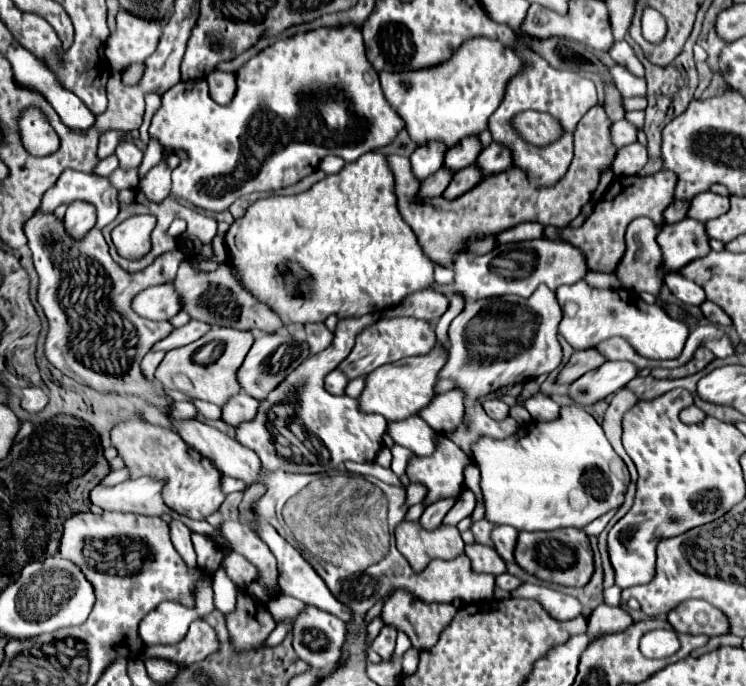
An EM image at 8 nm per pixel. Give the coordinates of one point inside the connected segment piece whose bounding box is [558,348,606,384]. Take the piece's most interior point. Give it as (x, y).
(582, 362)

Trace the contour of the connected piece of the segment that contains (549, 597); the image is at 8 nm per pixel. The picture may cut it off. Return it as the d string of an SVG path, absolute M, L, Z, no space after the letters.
M524 584L524 586L520 586L518 592L512 592L512 596L534 598L556 620L570 620L570 618L576 618L582 612L582 606L574 596L568 596L568 594L554 590L550 586Z

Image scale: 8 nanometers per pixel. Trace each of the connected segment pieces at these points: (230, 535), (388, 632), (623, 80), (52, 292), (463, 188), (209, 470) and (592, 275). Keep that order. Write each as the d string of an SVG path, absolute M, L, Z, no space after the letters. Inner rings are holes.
M226 522L222 524L222 534L232 542L234 552L246 556L258 570L260 578L258 582L268 590L272 582L278 584L278 568L276 568L276 558L268 550L268 546L260 540L260 536L246 524L242 522Z
M382 628L380 634L376 636L376 640L372 642L372 650L378 652L382 656L382 660L392 660L394 654L394 646L396 646L397 630L394 628Z
M614 66L614 68L610 68L610 72L612 72L612 76L614 76L616 88L620 90L620 94L622 94L624 98L644 96L644 94L646 94L646 80L634 76L628 68L624 68L624 66Z
M36 210L24 222L24 234L26 234L28 246L32 250L34 268L40 276L38 302L42 304L46 318L50 322L50 330L46 336L48 360L60 372L64 372L66 376L70 376L72 380L76 380L84 386L90 386L102 394L136 396L138 400L150 402L162 414L166 414L170 418L174 400L168 396L168 392L162 384L156 384L142 374L140 360L152 350L152 346L158 340L166 338L174 330L174 326L170 322L154 322L154 320L142 318L132 310L130 304L132 304L134 296L140 292L140 288L174 282L176 270L178 270L180 262L184 262L184 260L188 260L200 272L212 272L218 266L226 264L228 248L226 248L224 236L218 234L210 242L212 256L196 254L196 256L186 258L186 254L182 254L180 250L172 250L172 252L156 258L156 262L152 266L148 266L146 270L128 274L108 254L108 244L102 236L100 228L90 230L80 240L74 240L66 232L62 218L54 218L52 212ZM82 268L94 268L94 270L90 270L92 284L86 282L86 278L84 278L86 270L82 270ZM86 302L92 304L92 312L86 310L86 306L84 306Z
M472 164L472 166L468 166L468 168L456 172L456 176L452 178L450 186L446 188L446 192L444 192L442 196L444 196L444 198L458 198L458 196L462 196L464 192L468 192L470 188L474 188L480 180L482 180L482 170L480 170L480 166Z
M126 420L112 430L112 442L130 468L130 478L154 476L168 480L168 486L164 488L164 502L174 512L192 520L206 520L222 506L226 494L220 490L220 470L208 458L192 450L178 432L140 420Z
M588 272L586 276L584 276L584 280L590 284L590 286L596 286L596 288L612 288L612 290L616 290L616 288L620 288L620 280L618 280L618 276L614 274L614 272Z

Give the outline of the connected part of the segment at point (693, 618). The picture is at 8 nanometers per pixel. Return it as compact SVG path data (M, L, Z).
M688 600L676 606L668 614L668 622L674 626L676 632L686 634L708 634L708 636L722 636L730 632L728 618L708 602L702 600Z

